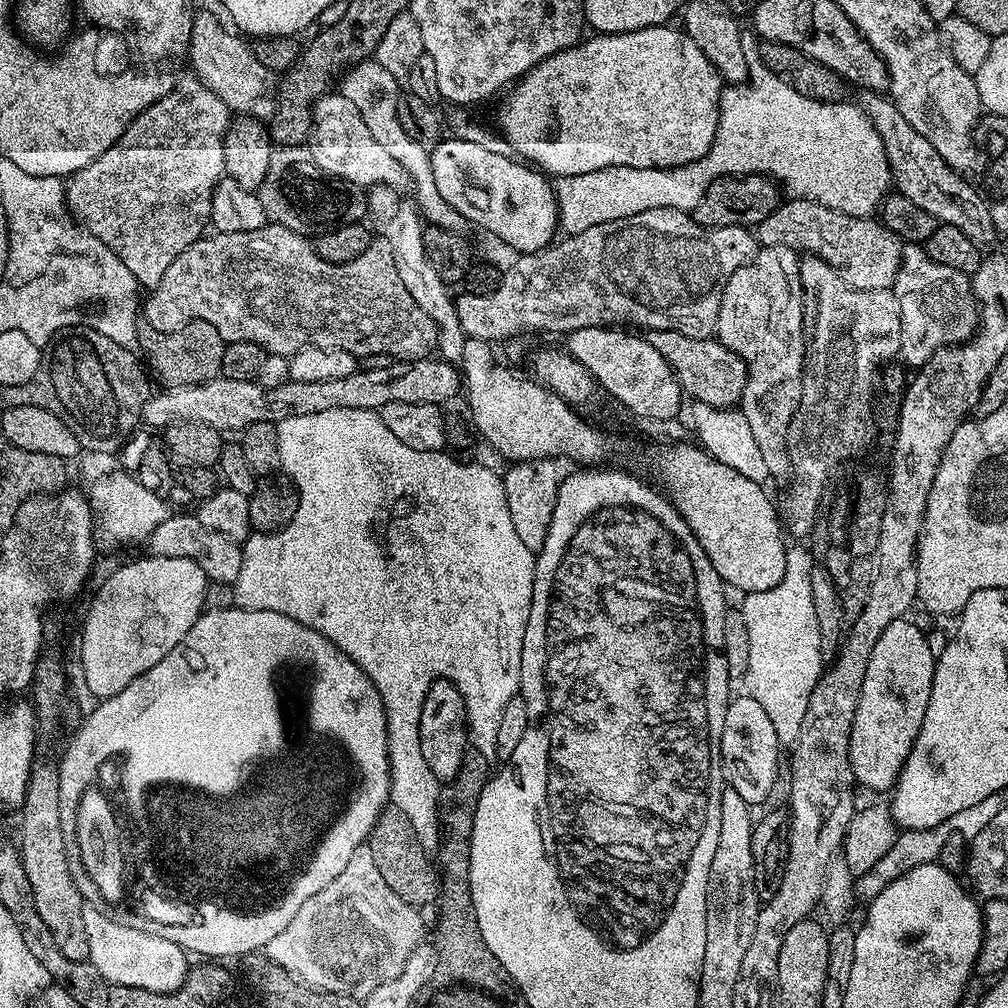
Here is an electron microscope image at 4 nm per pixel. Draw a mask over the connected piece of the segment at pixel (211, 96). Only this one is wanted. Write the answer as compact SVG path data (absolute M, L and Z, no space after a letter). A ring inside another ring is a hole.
M181 79L176 87L170 90L170 94L166 94L161 100L154 102L146 110L142 110L136 115L129 122L128 129L118 138L118 142L114 142L114 146L110 146L110 150L106 150L106 154L94 158L94 162L90 162L90 166L86 166L82 170L78 170L73 176L67 177L64 198L68 201L69 212L75 216L78 224L83 224L86 231L94 234L94 238L98 238L106 246L110 246L110 250L114 250L114 254L118 254L118 258L122 262L126 262L126 270L130 270L130 274L134 274L137 285L141 289L159 289L160 283L164 281L166 270L170 270L170 262L174 262L174 258L181 256L195 240L199 240L205 235L212 219L212 191L216 189L216 185L225 175L224 135L229 123L230 110L224 105L222 98L218 98L218 94L211 92L198 79Z

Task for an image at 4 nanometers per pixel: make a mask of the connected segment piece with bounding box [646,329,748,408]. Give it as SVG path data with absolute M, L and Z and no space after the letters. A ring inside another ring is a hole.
M649 329L646 339L658 350L679 380L681 391L697 403L712 408L735 407L745 390L748 370L745 363L728 347L724 347L714 338L694 339L677 331L654 331Z

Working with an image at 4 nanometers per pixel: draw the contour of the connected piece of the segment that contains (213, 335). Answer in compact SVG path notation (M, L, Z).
M146 318L137 319L137 349L145 360L149 375L164 388L181 388L190 383L217 379L227 341L205 320L185 321L176 331L160 331Z

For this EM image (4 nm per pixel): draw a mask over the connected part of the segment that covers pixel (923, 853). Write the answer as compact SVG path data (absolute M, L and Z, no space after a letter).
M999 795L982 798L982 802L978 802L978 806L970 806L970 810L962 810L962 814L954 814L954 818L942 822L936 828L928 828L924 832L901 831L896 837L894 846L890 847L890 850L882 858L879 858L873 868L869 872L858 876L859 895L861 897L865 896L865 898L878 896L882 893L882 890L890 886L890 882L902 878L902 874L914 870L920 864L930 864L939 861L940 851L943 850L945 844L956 838L952 836L961 836L964 842L972 841L982 830L986 830L986 826L990 826L990 821L994 819L994 814L998 814L1000 801L1001 797Z

